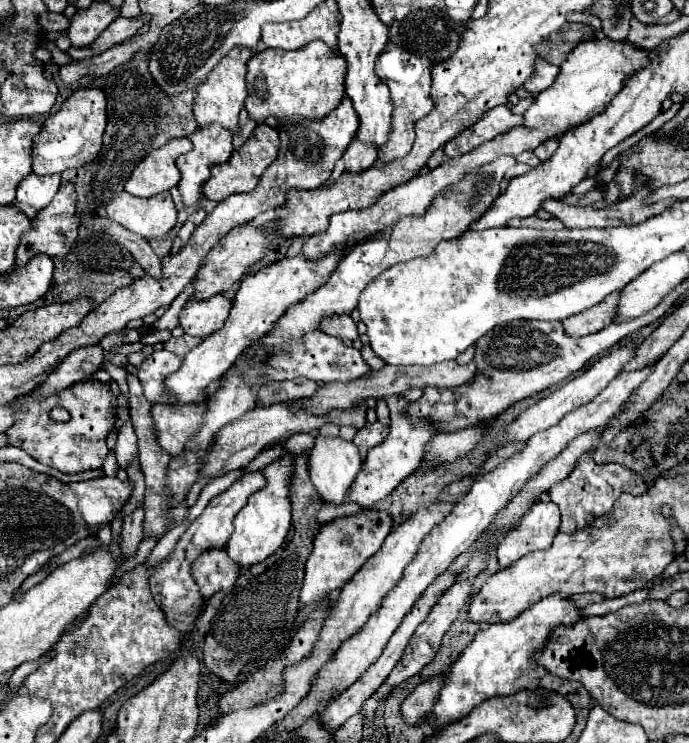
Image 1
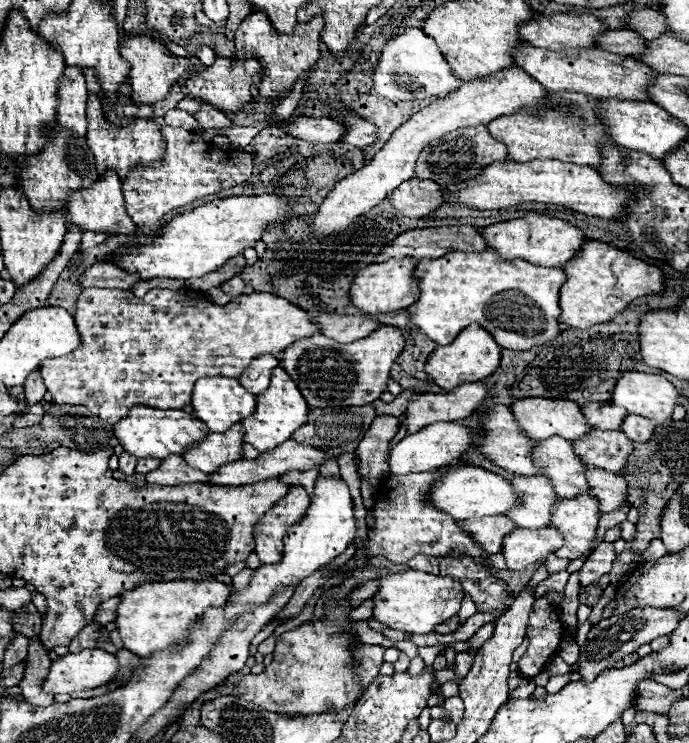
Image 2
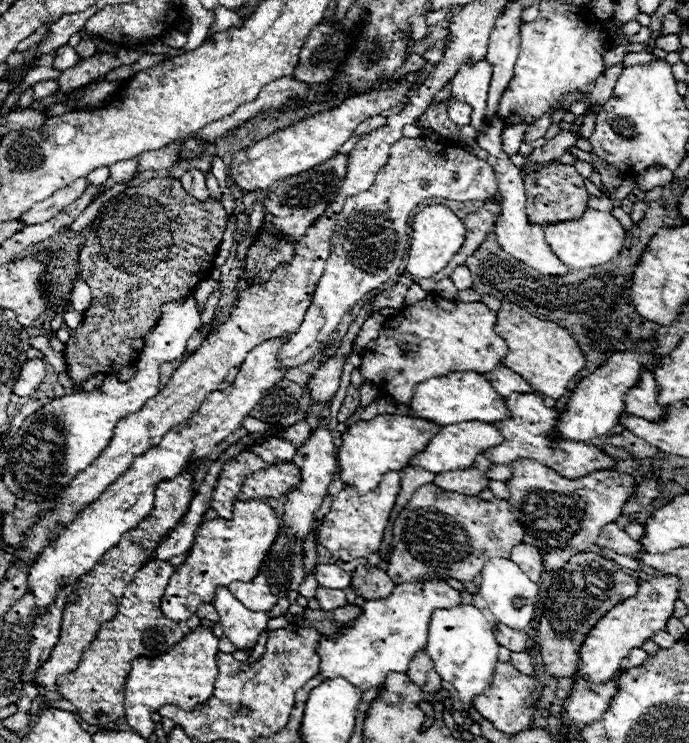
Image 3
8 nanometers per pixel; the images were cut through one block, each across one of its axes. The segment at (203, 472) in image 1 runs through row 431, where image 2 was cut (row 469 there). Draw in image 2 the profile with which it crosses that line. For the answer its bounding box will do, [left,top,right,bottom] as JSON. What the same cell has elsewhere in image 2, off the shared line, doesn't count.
[210,440,330,486]

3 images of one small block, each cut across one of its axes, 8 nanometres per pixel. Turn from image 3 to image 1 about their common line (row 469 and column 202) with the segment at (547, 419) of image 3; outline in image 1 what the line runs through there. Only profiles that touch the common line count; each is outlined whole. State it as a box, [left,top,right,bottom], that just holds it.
[192,548,238,602]

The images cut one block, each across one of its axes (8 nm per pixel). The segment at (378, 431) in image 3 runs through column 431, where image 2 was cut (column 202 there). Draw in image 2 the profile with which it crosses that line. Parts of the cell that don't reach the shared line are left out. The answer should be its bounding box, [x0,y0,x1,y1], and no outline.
[116,406,208,460]

